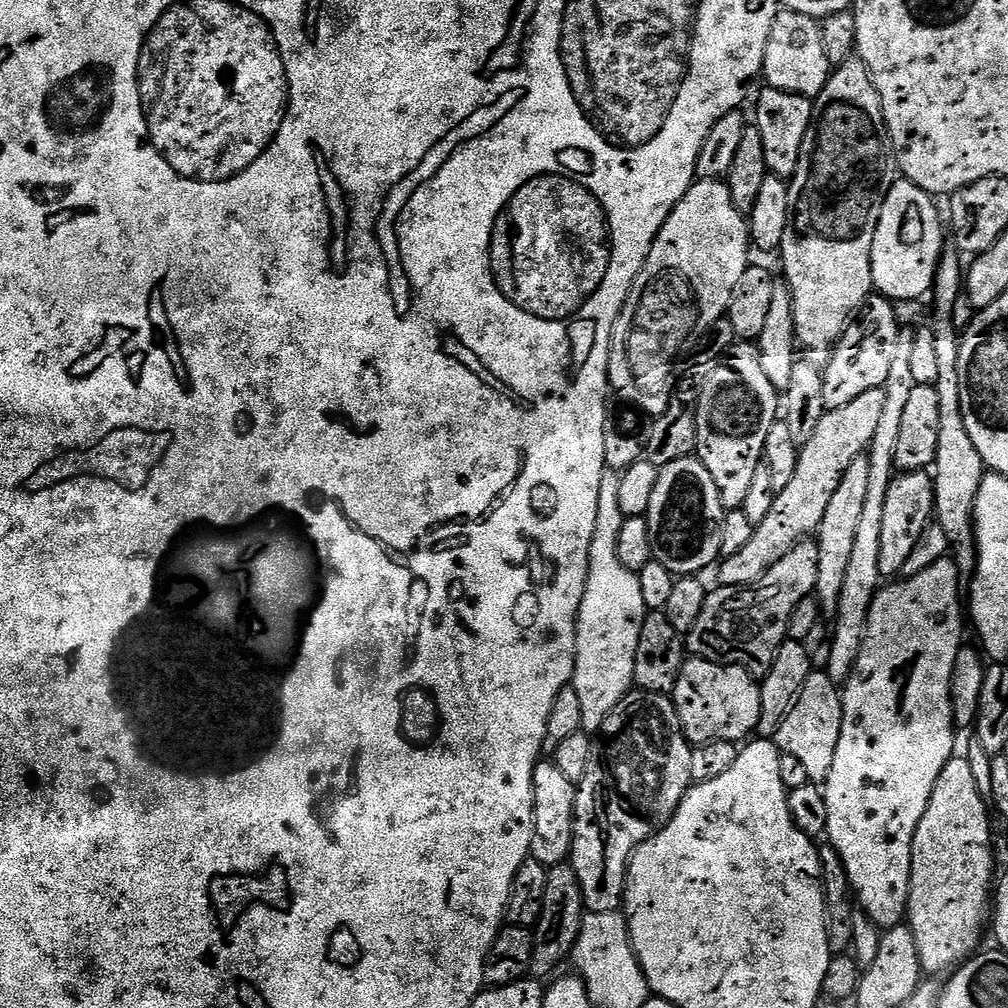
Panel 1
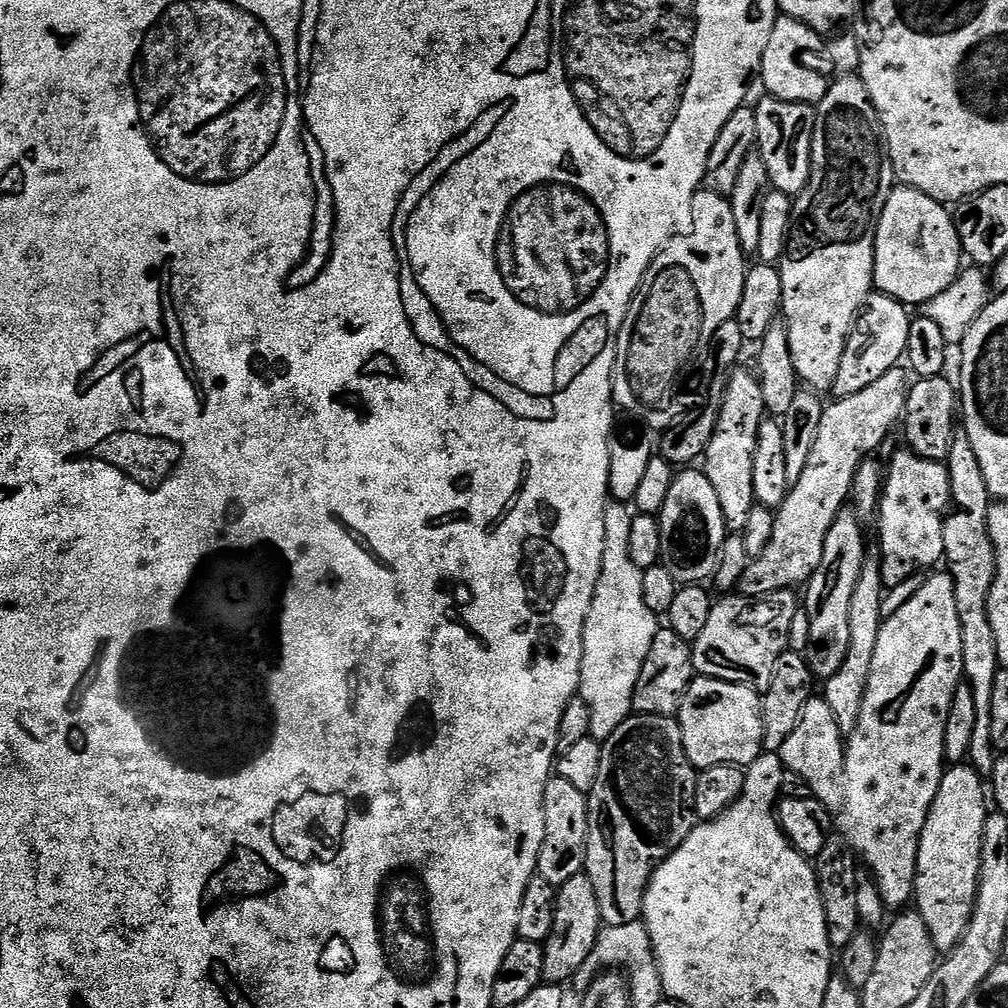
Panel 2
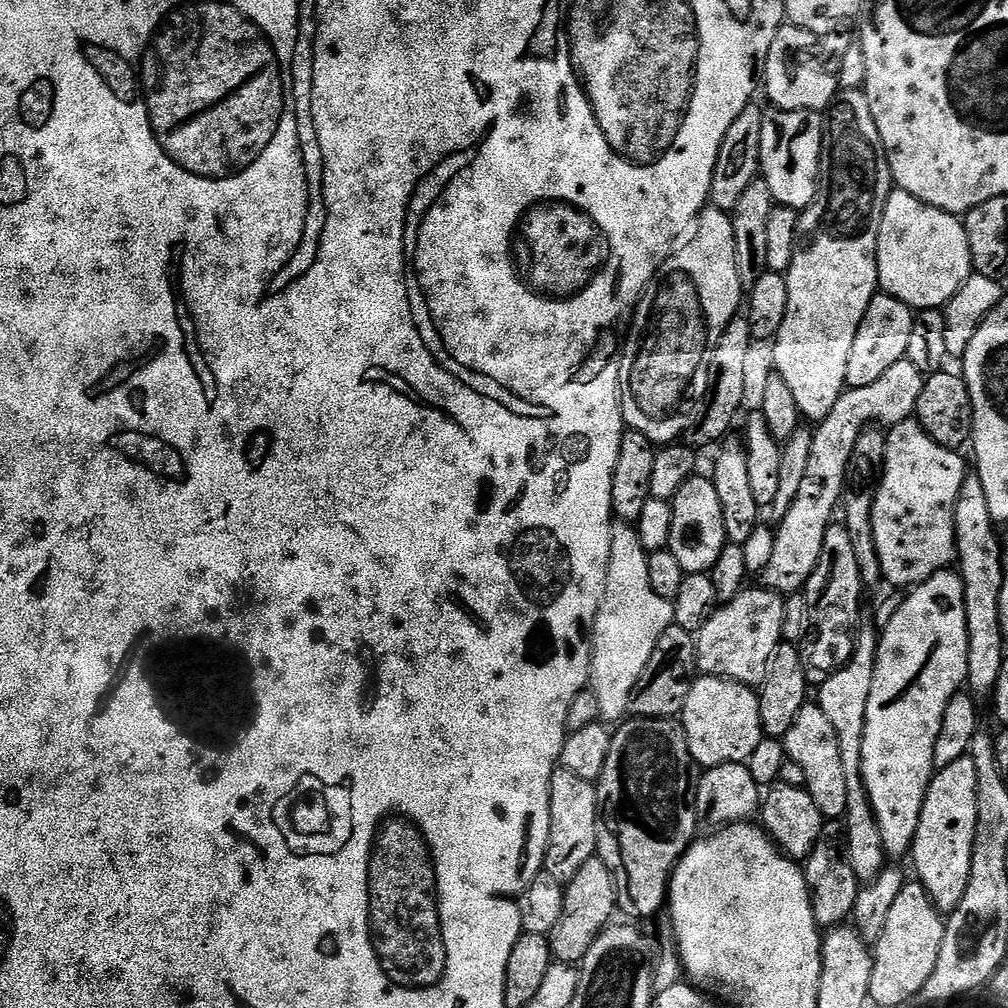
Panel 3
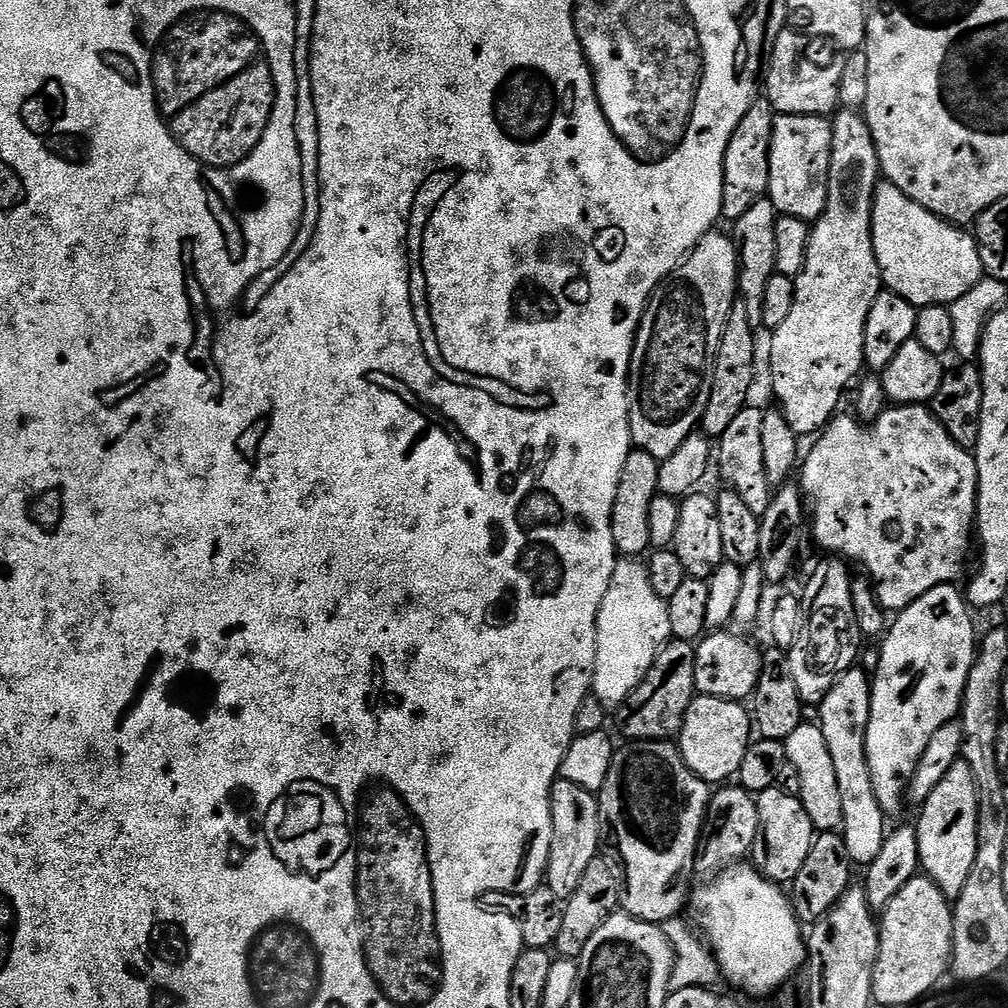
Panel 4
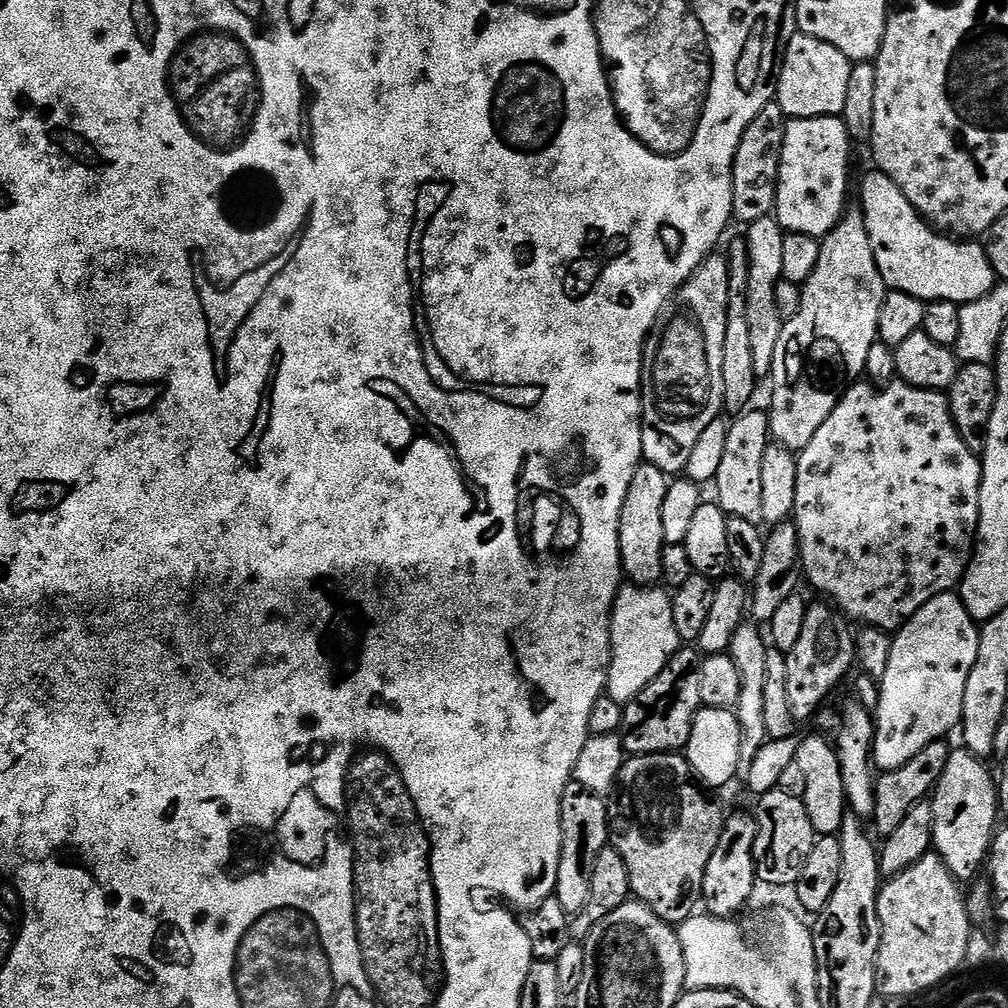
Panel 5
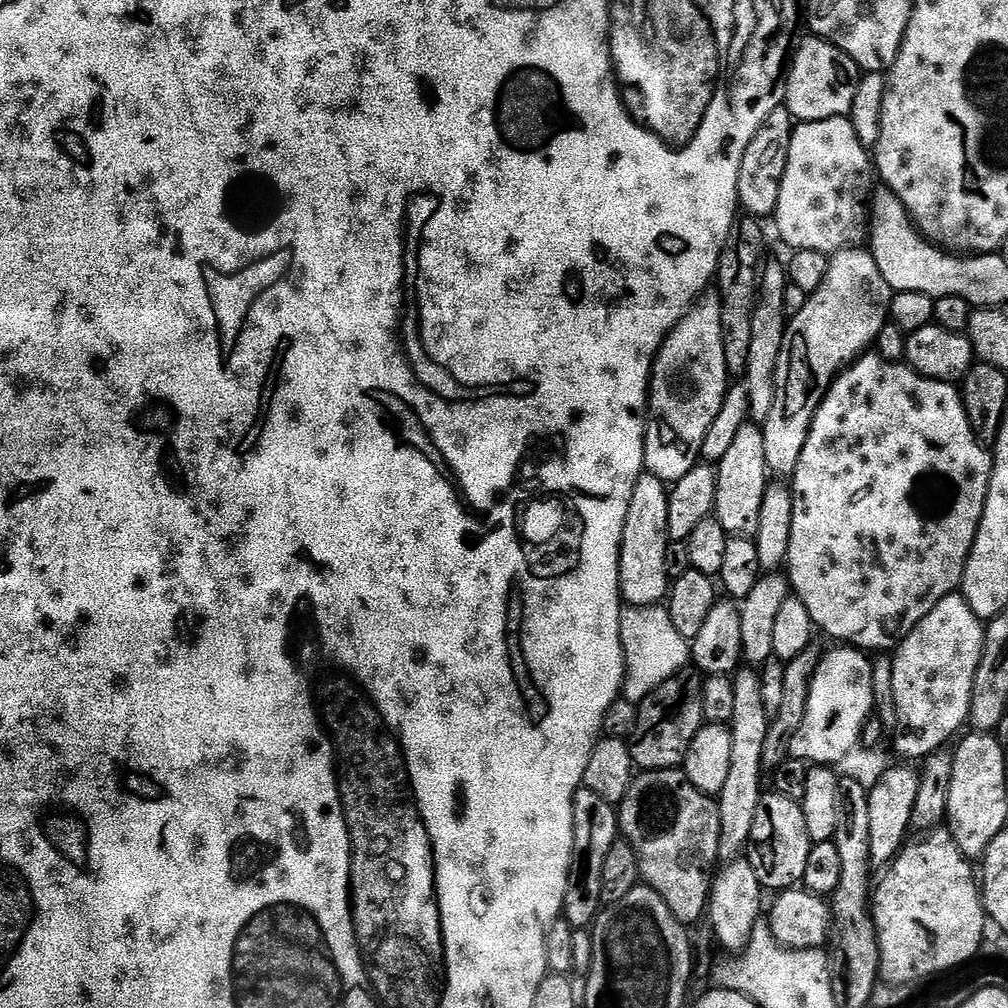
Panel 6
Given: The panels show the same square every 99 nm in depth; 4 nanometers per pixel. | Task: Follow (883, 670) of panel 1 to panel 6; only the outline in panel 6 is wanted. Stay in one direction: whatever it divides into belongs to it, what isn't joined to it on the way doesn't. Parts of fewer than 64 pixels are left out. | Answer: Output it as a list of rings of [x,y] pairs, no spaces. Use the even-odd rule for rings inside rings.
[[[963,595],[944,596],[914,630],[895,649],[892,656],[894,666],[894,702],[896,703],[896,752],[908,762],[923,761],[925,758],[939,753],[940,748],[963,724],[969,723],[968,711],[974,690],[974,674],[978,670],[978,662],[984,649],[985,625],[970,610]]]

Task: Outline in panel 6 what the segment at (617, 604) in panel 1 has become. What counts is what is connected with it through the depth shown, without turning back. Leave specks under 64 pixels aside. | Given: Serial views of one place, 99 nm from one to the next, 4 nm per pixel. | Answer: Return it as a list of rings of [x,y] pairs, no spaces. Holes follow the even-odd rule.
[[[651,604],[641,608],[625,607],[620,614],[620,641],[624,651],[623,699],[640,705],[662,682],[675,672],[683,672],[690,664],[690,644],[678,634],[674,622],[670,622],[667,607]]]

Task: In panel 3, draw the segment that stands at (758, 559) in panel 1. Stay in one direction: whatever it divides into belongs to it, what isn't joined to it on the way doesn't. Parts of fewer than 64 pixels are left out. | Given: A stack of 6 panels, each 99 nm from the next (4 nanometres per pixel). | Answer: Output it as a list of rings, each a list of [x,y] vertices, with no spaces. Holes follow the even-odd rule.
[[[906,358],[894,362],[878,382],[845,390],[834,409],[819,423],[819,429],[813,431],[806,478],[802,478],[797,497],[775,529],[774,554],[770,554],[770,566],[766,566],[762,574],[762,581],[770,591],[781,592],[784,596],[791,592],[803,593],[804,583],[814,574],[814,566],[818,566],[826,530],[833,523],[835,512],[837,515],[844,494],[844,480],[848,477],[848,456],[853,453],[857,438],[871,422],[889,428],[909,419],[915,413],[925,379],[925,373],[920,372],[914,362]]]

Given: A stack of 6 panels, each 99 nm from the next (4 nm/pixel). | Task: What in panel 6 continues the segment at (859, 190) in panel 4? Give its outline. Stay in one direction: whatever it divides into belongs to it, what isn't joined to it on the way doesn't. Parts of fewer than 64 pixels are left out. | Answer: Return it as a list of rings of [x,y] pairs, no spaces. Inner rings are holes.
[[[853,246],[843,248],[829,259],[822,286],[818,286],[818,290],[809,295],[806,306],[802,306],[802,310],[789,319],[788,329],[784,332],[782,354],[776,367],[774,406],[762,422],[769,473],[776,475],[777,472],[780,478],[791,477],[792,471],[798,466],[798,458],[802,458],[802,446],[806,446],[816,407],[824,401],[829,386],[836,381],[837,376],[875,345],[876,335],[884,324],[889,323],[888,307],[892,304],[893,295],[892,287],[886,278],[882,278],[882,270],[878,270],[878,262],[874,262],[871,251]]]

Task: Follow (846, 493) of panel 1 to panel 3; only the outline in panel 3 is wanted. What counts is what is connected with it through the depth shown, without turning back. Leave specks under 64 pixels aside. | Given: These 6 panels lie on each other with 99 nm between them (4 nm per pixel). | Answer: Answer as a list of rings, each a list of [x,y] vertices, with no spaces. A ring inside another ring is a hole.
[[[833,522],[826,530],[818,566],[814,566],[814,574],[810,574],[804,583],[802,593],[803,639],[799,641],[798,651],[804,679],[809,685],[816,686],[829,679],[852,657],[852,651],[856,649],[854,633],[858,628],[856,615],[860,612],[860,588],[862,589],[862,570],[854,558],[850,534],[844,529],[843,523]]]

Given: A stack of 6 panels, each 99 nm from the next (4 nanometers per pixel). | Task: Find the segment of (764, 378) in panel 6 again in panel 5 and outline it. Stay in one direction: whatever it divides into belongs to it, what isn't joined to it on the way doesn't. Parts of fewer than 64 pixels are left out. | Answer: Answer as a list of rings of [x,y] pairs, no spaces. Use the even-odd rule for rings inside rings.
[[[775,215],[758,218],[758,222],[747,225],[748,261],[750,274],[746,286],[746,323],[750,325],[750,347],[754,358],[757,377],[764,378],[771,373],[774,350],[778,350],[778,338],[782,338],[786,320],[778,310],[778,282],[782,274],[782,242],[785,230]]]

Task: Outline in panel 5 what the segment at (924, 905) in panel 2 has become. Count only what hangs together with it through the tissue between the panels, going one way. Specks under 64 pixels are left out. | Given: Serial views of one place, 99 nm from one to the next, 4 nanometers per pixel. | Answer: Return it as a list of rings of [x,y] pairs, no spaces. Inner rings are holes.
[[[963,746],[957,748],[957,752],[949,751],[946,770],[942,770],[942,778],[930,796],[934,810],[932,843],[935,855],[944,859],[957,881],[972,882],[989,859],[992,837],[998,828],[998,784],[981,757]]]

